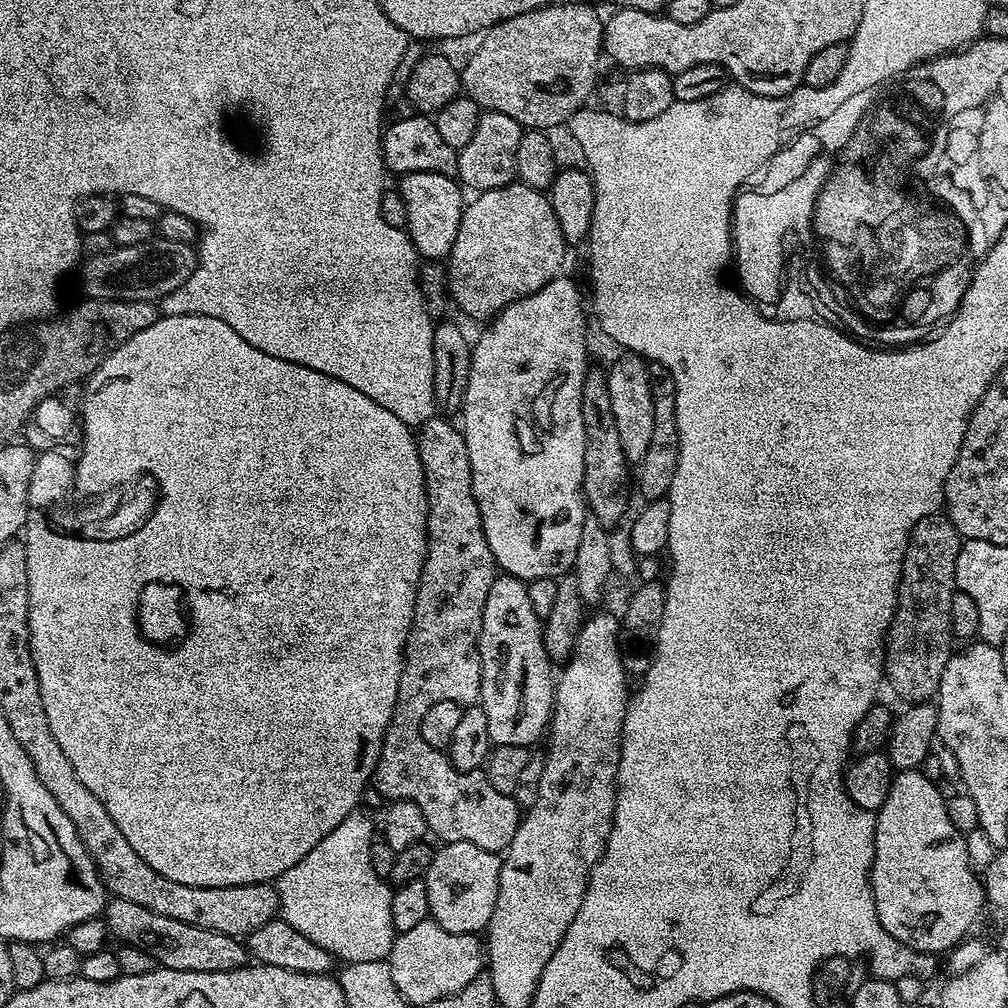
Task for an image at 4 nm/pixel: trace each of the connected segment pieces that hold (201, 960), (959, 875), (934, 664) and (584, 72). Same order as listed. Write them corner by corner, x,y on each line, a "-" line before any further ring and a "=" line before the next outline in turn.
115,898
106,904
106,923
109,933
117,936
120,944
129,944
138,950
146,950
156,959
157,965
170,970
187,972
229,972
232,968
243,968
249,963
250,953
235,936
218,934
202,926
190,926
190,922
178,922
178,918
166,918
166,914
154,914
146,906
137,906
=
906,768
897,771
892,777
892,785
886,794
886,802
882,802
879,812
875,813
876,833
874,834
874,862
872,863
872,874
870,883
872,885
872,897
874,906
878,910
878,922
888,933
898,942
910,946
915,952
927,952
929,954
947,953
953,949
960,941
964,940
973,930
972,923
983,913
986,908
984,898
984,885
978,872
972,869
972,860
968,857
968,844
960,837
958,829
952,825
952,816
948,813
948,808
944,805
944,796
936,789
936,784
928,776
923,776
923,771
=
943,511
932,512
912,528
902,562
896,613
884,645
886,684
904,702
928,702
940,689
942,670
954,651
950,602
957,592
956,563
962,543
959,530
=
554,2
550,7
542,7
538,10
527,11
526,14
515,15
514,18
497,23
485,31
485,34
481,37
482,42
469,56
466,64
461,67
461,87
472,100
478,102
481,109
507,114
510,118
514,118
522,128
545,132
548,127
565,124
580,108
585,107
585,104
589,101
587,99
594,90
598,78
600,56
602,60
604,54
604,25
603,17
600,18
599,14
586,4
560,4
560,2

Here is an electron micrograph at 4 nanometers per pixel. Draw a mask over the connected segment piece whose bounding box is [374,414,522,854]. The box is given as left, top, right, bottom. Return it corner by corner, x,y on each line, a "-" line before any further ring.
437,414
431,420
427,420
425,424
419,425
418,431
415,433
416,453
422,462
422,470
424,471
424,485
426,486
426,494
428,495
428,553
424,559
422,566
422,574
420,575
420,585
416,591
416,601
414,602
414,618
412,619
412,629
408,635
408,641
404,647
404,669
400,675
398,682
398,698
394,702
394,710
390,714
390,722
386,734
382,738
382,746
380,747
380,757
376,763
374,773
374,785
381,792
385,801
409,800
414,802
414,806
418,806
418,810
422,810
422,818
426,818
426,826
431,835
436,835
440,842
444,844
453,844
454,842
474,842
474,846
482,846
482,850
490,850
497,854
503,853
505,848
510,846
510,842
514,838
514,834
518,830
522,819
522,809
511,795
507,792
499,792
494,790
494,786
490,786
490,778
487,771
477,770
475,772
463,772
453,766
452,761
441,749
430,746
430,742
426,742
426,738
422,738
422,730
420,723
422,718
426,718
426,710
430,710
430,706
434,706
434,702
442,702
443,700
456,700
460,696
479,697
480,694
480,635
482,634
482,610
486,610
486,594
490,594
490,586
495,582
498,569
496,567
496,559
490,550
490,546
486,542
486,534
482,526
482,514
478,510
478,502
474,498
474,486
472,485
472,471
470,470
470,450
466,450
466,438
463,431
459,427
456,428
443,415

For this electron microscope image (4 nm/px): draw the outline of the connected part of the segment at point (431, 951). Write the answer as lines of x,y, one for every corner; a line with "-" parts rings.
429,918
418,922
410,930
399,933
395,937
386,963
390,974
394,978
394,986
413,1006
427,1006
438,998
446,998
474,982
474,978
481,975
486,968
486,948
481,937
476,934
454,934
442,926
438,926
435,920

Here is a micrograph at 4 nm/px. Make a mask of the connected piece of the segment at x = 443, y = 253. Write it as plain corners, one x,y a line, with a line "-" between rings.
410,172
401,175
399,180
398,191
402,194
402,202
406,202
406,231
416,247
417,257
428,262
443,261
452,253
460,225
460,214
466,203
461,185
451,176
433,172

